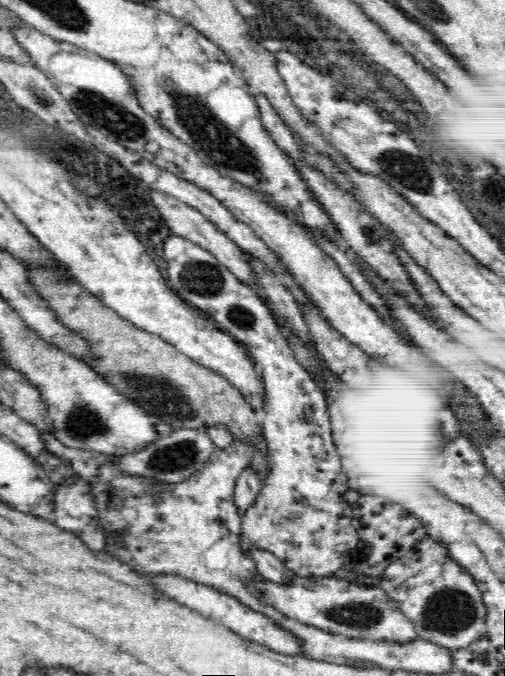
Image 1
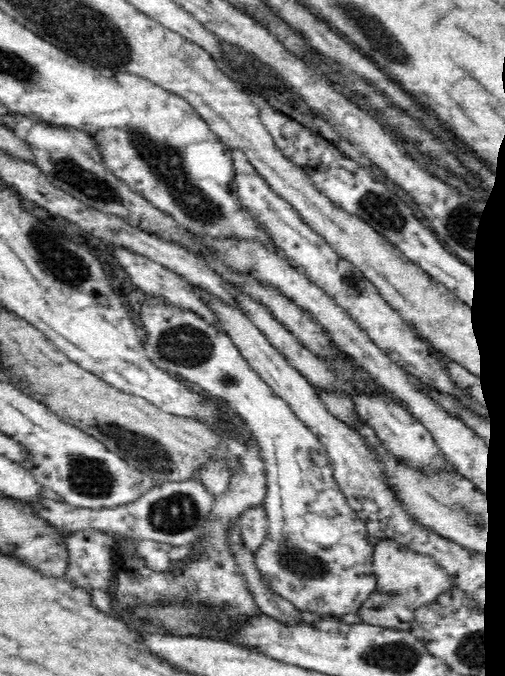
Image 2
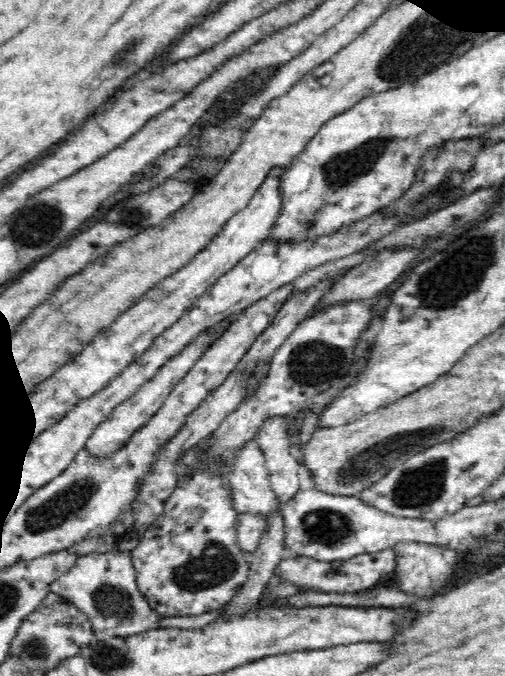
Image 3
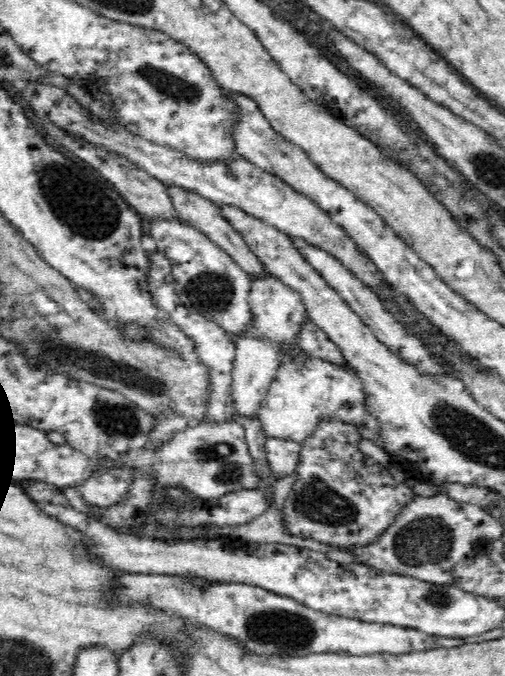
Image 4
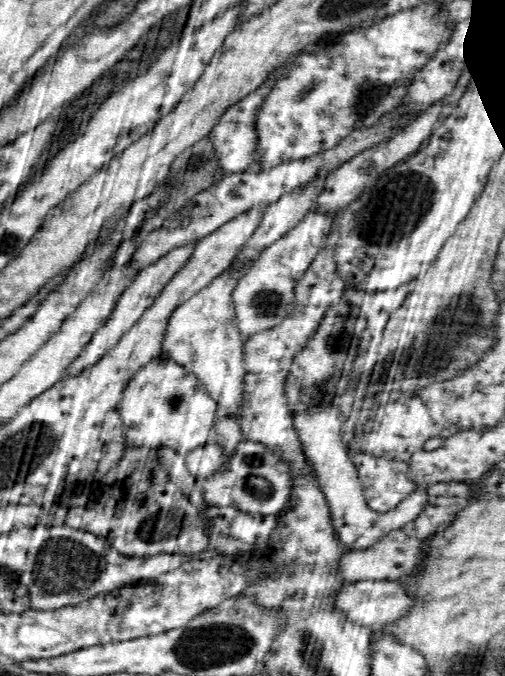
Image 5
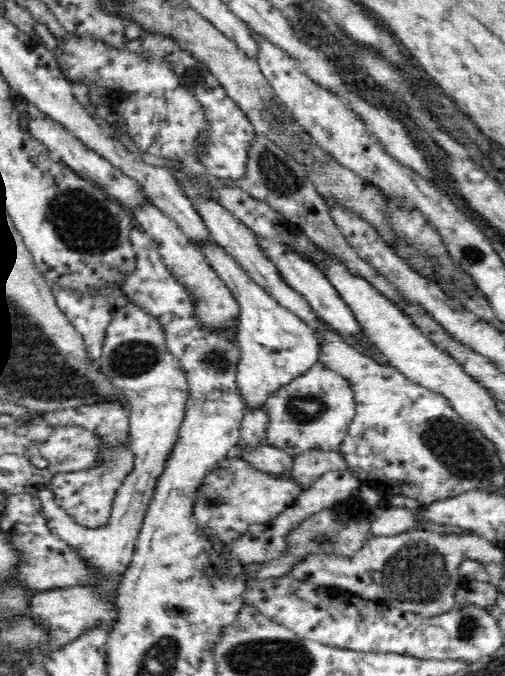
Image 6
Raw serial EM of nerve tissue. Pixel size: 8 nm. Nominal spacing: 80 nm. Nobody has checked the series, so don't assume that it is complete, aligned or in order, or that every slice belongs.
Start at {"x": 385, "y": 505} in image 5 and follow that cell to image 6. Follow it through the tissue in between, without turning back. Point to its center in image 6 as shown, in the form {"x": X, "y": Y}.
{"x": 89, "y": 496}

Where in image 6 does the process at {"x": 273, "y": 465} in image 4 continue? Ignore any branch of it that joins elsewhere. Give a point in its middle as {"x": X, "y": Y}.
{"x": 266, "y": 459}

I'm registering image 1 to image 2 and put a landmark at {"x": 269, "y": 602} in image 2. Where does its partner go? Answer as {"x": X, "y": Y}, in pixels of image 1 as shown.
{"x": 254, "y": 548}

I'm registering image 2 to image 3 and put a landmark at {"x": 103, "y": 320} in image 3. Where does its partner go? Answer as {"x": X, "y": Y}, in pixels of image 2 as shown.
{"x": 409, "y": 316}

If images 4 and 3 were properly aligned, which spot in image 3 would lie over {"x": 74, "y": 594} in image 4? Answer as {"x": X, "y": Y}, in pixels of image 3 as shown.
{"x": 458, "y": 660}

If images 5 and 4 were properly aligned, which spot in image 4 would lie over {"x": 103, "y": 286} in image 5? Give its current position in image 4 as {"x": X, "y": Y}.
{"x": 373, "y": 265}

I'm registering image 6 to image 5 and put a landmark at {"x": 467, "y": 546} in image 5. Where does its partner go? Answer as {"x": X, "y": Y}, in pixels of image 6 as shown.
{"x": 5, "y": 556}

